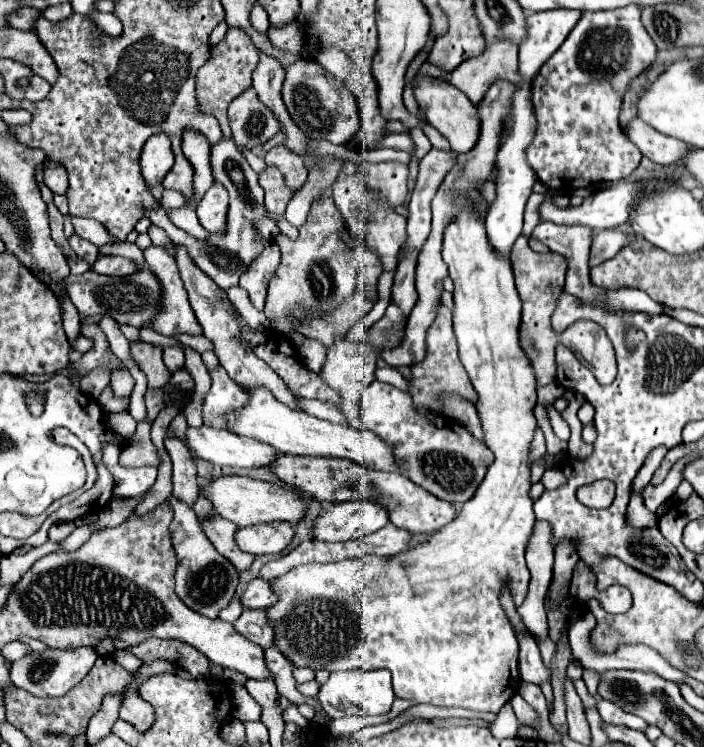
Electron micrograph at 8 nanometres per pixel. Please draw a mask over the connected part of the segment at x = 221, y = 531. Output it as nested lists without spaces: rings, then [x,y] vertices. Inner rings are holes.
[[[213,512],[211,518],[199,518],[203,534],[213,542],[213,546],[233,562],[233,566],[241,572],[251,566],[253,558],[251,554],[245,554],[237,544],[235,544],[235,532],[237,526],[225,518],[221,518],[217,512]]]

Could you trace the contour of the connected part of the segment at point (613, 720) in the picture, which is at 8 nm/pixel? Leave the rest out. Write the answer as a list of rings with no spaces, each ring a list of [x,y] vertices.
[[[599,700],[599,712],[601,712],[601,718],[609,724],[619,724],[619,726],[627,726],[627,728],[635,728],[635,730],[645,730],[647,728],[647,722],[633,716],[633,714],[627,714],[623,712],[617,704],[611,704],[607,700]]]

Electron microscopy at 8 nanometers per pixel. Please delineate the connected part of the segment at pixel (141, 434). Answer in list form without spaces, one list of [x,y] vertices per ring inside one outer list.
[[[139,422],[137,432],[133,436],[133,444],[127,446],[121,456],[119,456],[119,464],[125,468],[137,466],[155,466],[159,468],[161,458],[159,452],[155,448],[155,444],[151,442],[151,424],[149,422]]]

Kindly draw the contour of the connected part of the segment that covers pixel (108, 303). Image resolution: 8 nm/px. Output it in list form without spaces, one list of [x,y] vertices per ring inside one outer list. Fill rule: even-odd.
[[[93,270],[79,274],[79,276],[69,276],[67,278],[67,294],[71,296],[71,302],[75,304],[75,308],[79,310],[81,318],[89,318],[89,316],[97,316],[97,314],[109,314],[111,306],[121,306],[121,322],[129,322],[135,328],[141,328],[147,324],[147,320],[151,320],[151,316],[155,316],[155,312],[159,312],[159,280],[155,280],[155,276],[151,276],[151,272],[143,270],[125,278],[115,278],[115,276],[103,276],[97,274]]]

